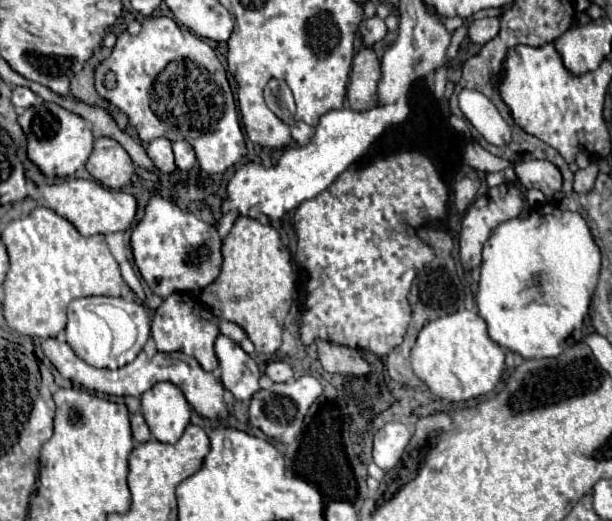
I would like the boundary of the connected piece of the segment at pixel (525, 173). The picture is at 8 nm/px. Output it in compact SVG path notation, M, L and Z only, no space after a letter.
M528 160L528 162L516 162L514 172L518 176L518 182L526 188L538 188L546 194L548 200L552 200L552 194L562 190L562 174L560 170L548 162L548 160Z

